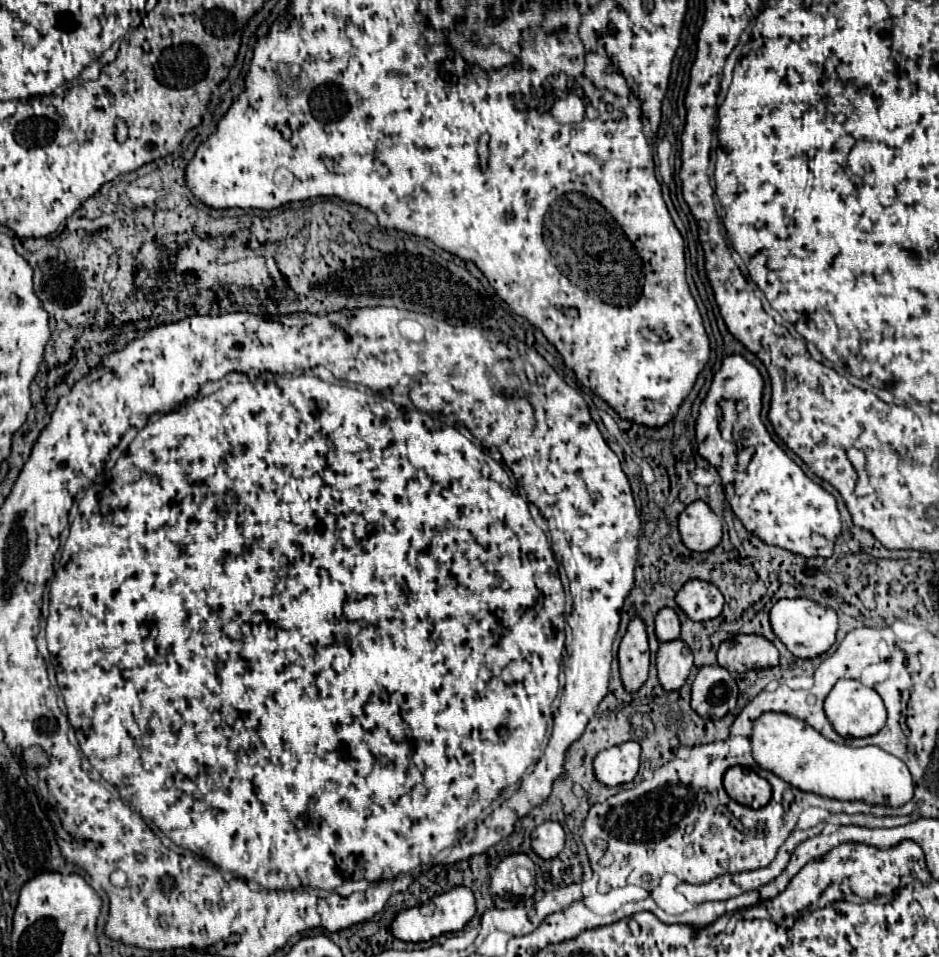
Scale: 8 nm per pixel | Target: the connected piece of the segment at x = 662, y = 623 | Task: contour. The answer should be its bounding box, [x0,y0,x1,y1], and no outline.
[656,607,680,641]

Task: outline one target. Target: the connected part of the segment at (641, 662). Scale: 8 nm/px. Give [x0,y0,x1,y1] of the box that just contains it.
[618,617,650,691]

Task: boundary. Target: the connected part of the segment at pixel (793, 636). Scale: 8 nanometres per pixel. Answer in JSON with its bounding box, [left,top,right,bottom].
[770,599,838,659]

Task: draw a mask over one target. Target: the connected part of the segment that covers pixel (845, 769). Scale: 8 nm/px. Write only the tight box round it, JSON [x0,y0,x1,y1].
[752,713,914,807]

